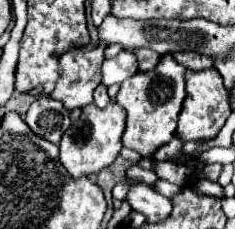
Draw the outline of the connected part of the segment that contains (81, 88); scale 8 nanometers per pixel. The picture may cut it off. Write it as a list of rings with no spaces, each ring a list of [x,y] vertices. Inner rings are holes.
[[[105,41],[95,49],[73,47],[61,57],[61,77],[51,93],[53,99],[61,101],[69,111],[93,103],[93,91],[101,83],[99,67],[103,65]]]

